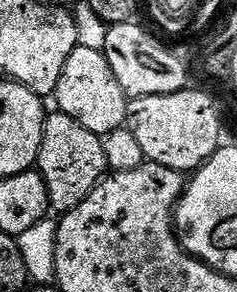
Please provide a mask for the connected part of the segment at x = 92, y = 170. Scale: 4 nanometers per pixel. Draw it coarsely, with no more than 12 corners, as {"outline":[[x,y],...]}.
{"outline":[[44,114],[34,166],[55,213],[108,170],[101,136]]}

